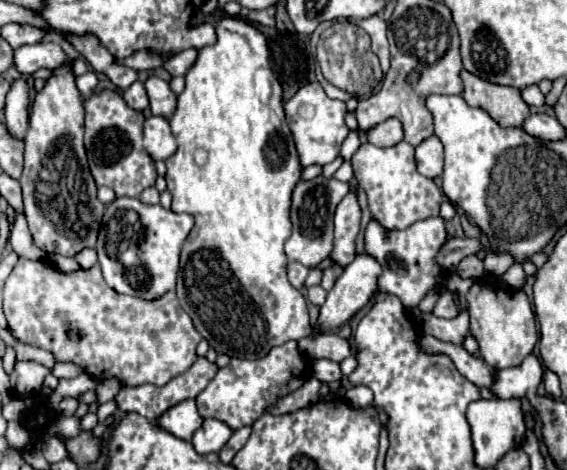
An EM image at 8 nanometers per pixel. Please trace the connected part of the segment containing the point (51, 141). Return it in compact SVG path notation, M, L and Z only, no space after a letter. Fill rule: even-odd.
M68 61L64 67L54 69L54 75L48 79L46 87L36 95L30 113L28 135L24 137L26 143L24 173L20 177L24 215L28 219L34 243L48 255L58 253L64 257L74 257L86 247L96 247L104 205L96 197L96 183L88 169L82 135L84 135L84 107L80 91L76 87L76 77L70 73L70 61Z

